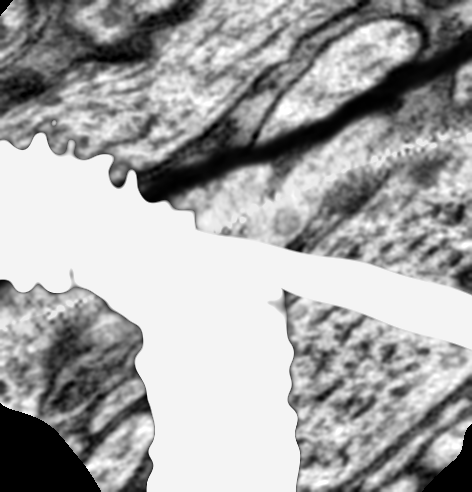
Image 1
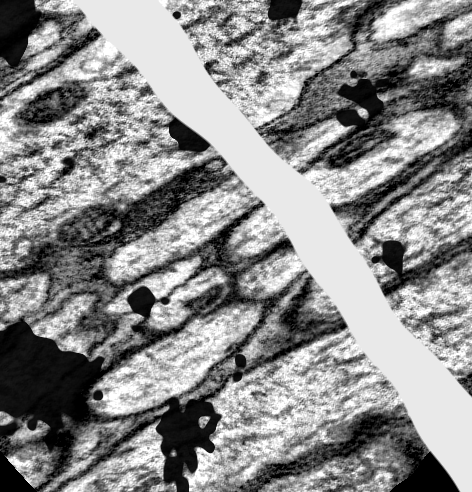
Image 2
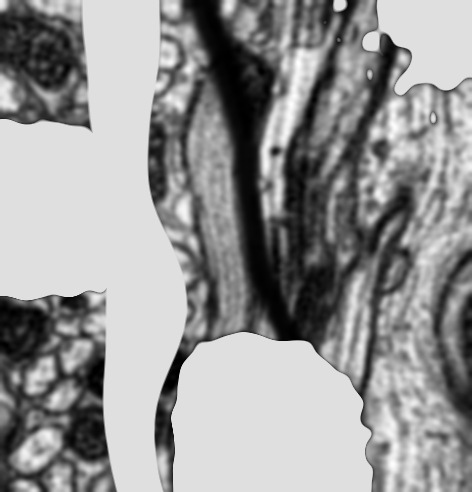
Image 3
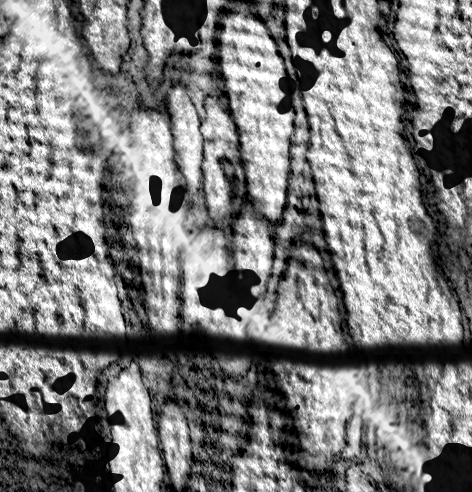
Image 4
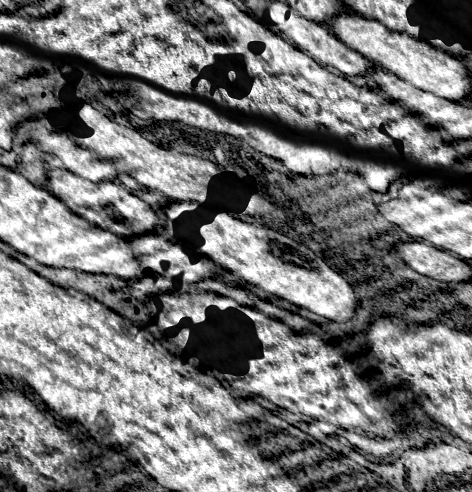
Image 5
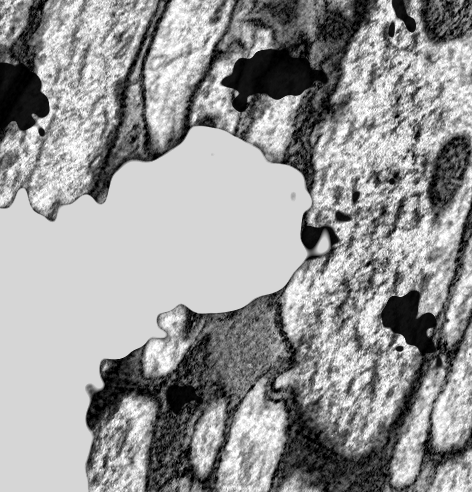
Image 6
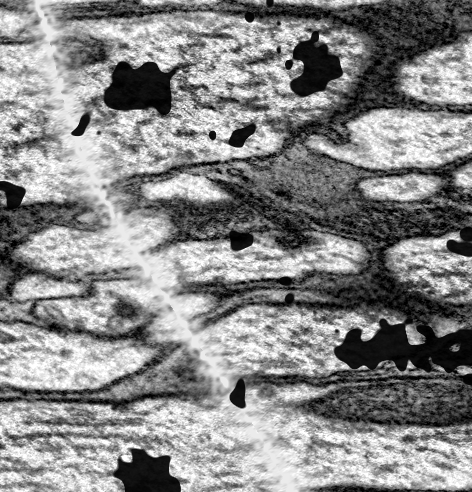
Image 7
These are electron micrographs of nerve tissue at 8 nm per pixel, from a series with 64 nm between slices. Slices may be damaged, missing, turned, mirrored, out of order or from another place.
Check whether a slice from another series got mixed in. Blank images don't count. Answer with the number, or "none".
3

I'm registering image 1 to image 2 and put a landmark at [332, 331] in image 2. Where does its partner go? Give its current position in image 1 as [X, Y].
[184, 144]

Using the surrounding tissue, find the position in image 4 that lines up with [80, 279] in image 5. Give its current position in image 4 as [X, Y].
[300, 157]

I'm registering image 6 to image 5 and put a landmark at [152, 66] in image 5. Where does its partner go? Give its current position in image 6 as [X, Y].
[390, 140]

